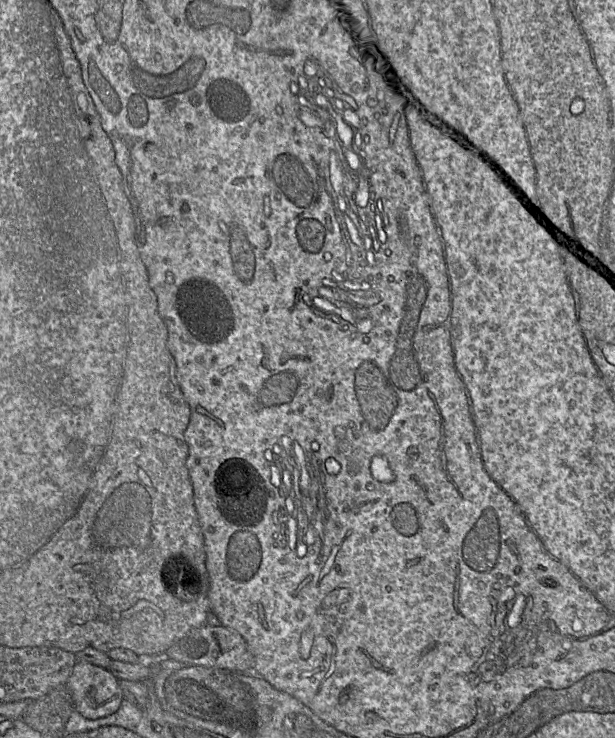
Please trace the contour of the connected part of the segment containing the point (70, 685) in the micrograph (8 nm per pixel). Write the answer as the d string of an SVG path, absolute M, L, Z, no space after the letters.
M76 661L66 687L74 708L85 718L98 719L113 714L121 705L119 680L108 668Z

